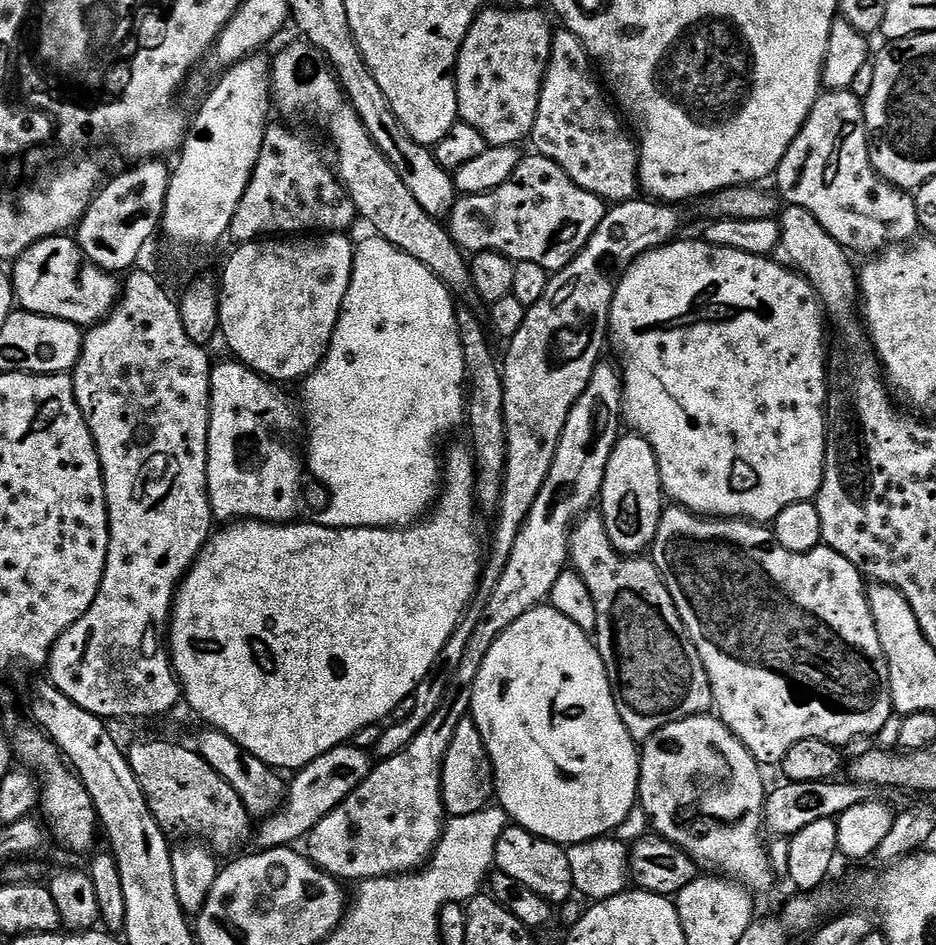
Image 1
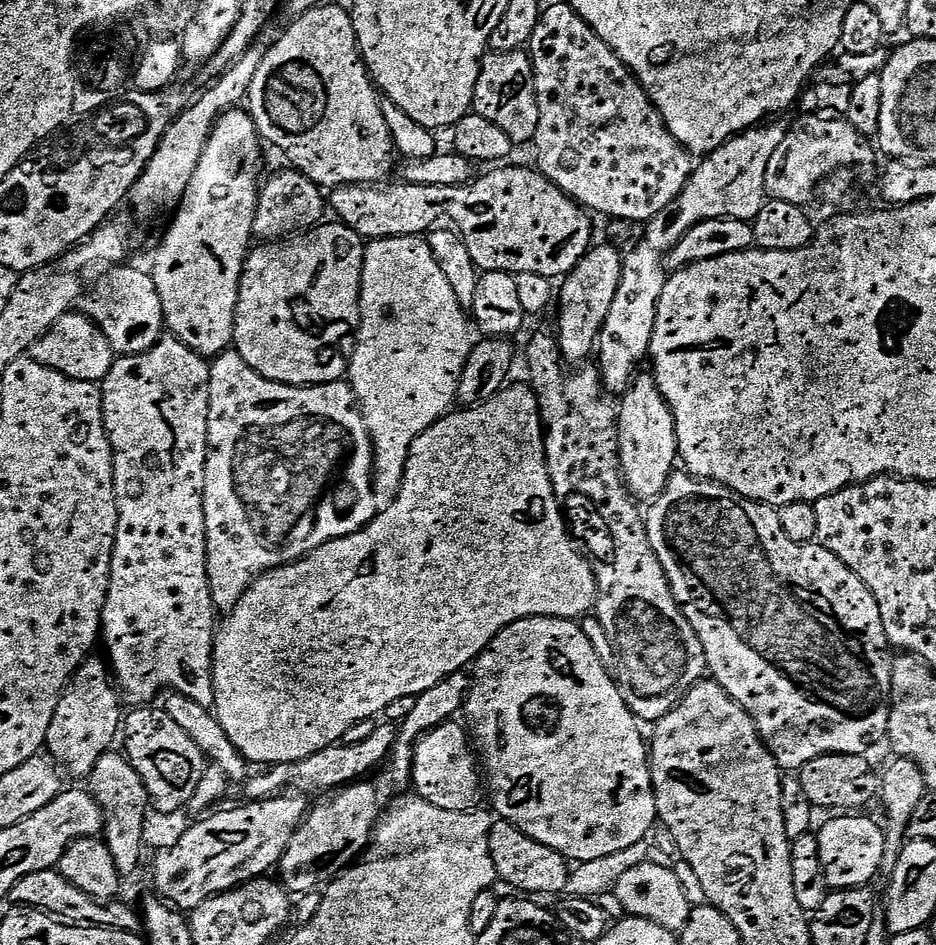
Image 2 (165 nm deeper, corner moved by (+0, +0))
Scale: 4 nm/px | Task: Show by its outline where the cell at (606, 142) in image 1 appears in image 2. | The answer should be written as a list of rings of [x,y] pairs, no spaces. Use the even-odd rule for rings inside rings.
[[[567,2],[552,4],[549,8],[547,5],[541,11],[526,51],[532,57],[538,102],[535,167],[581,208],[597,217],[652,220],[658,210],[664,210],[682,192],[692,177],[694,157],[672,137],[644,87],[636,81],[622,58],[598,38],[596,31]]]

